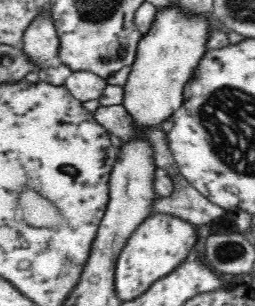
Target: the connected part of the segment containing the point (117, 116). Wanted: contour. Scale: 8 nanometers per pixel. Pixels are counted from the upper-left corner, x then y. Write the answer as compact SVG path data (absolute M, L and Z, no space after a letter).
M101 104L94 112L94 118L109 134L113 134L122 141L130 141L135 134L134 121L122 105Z

